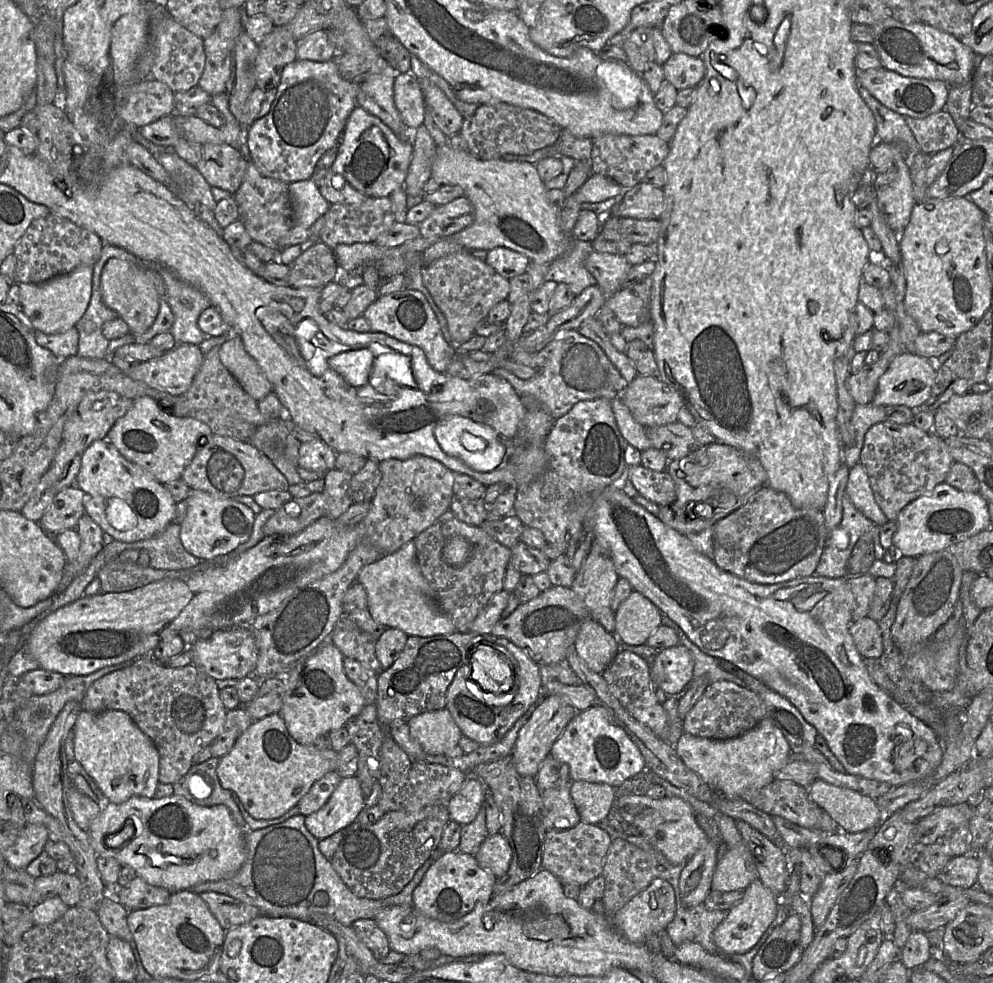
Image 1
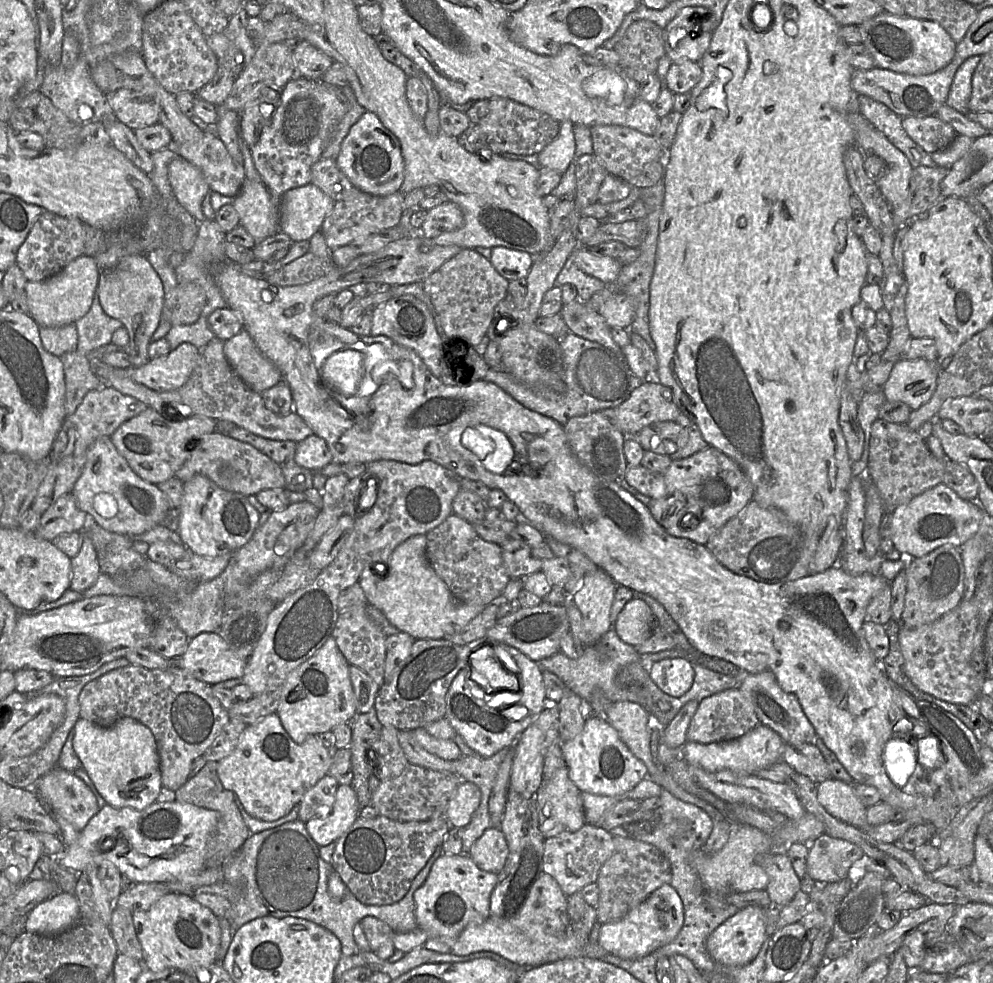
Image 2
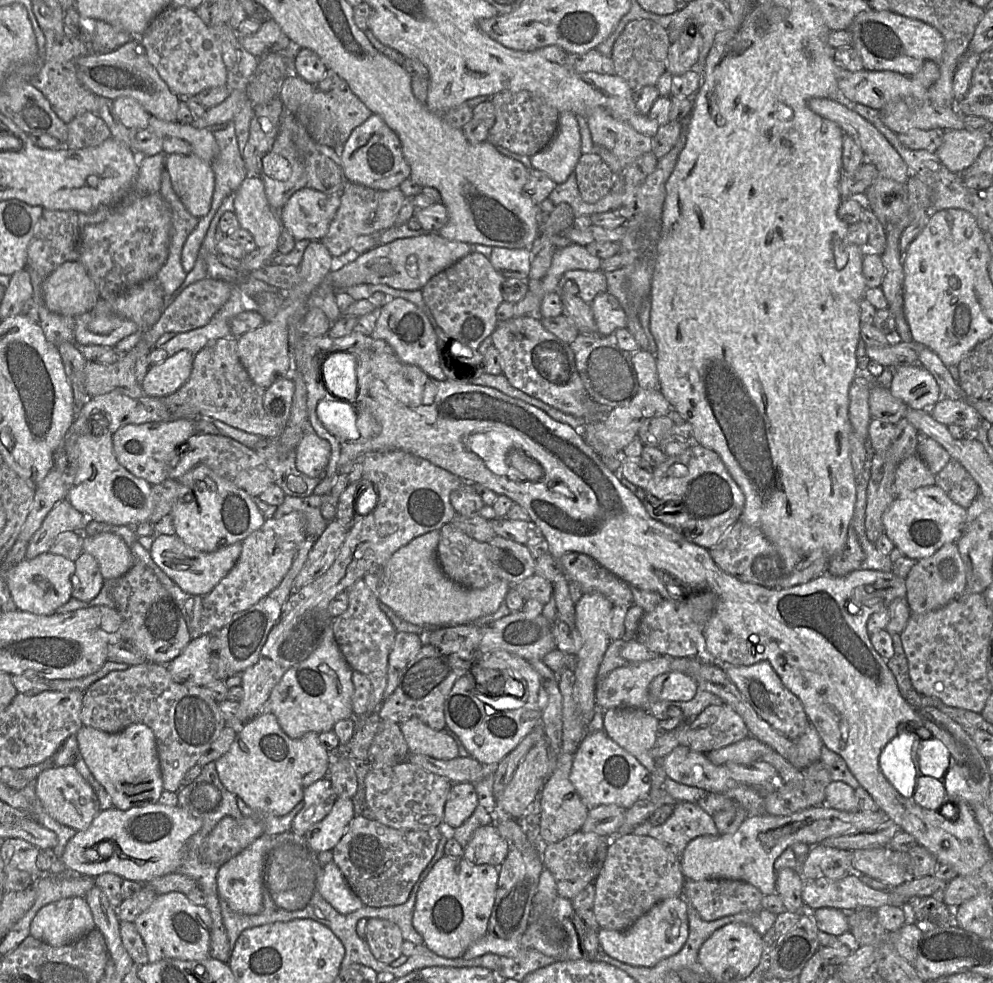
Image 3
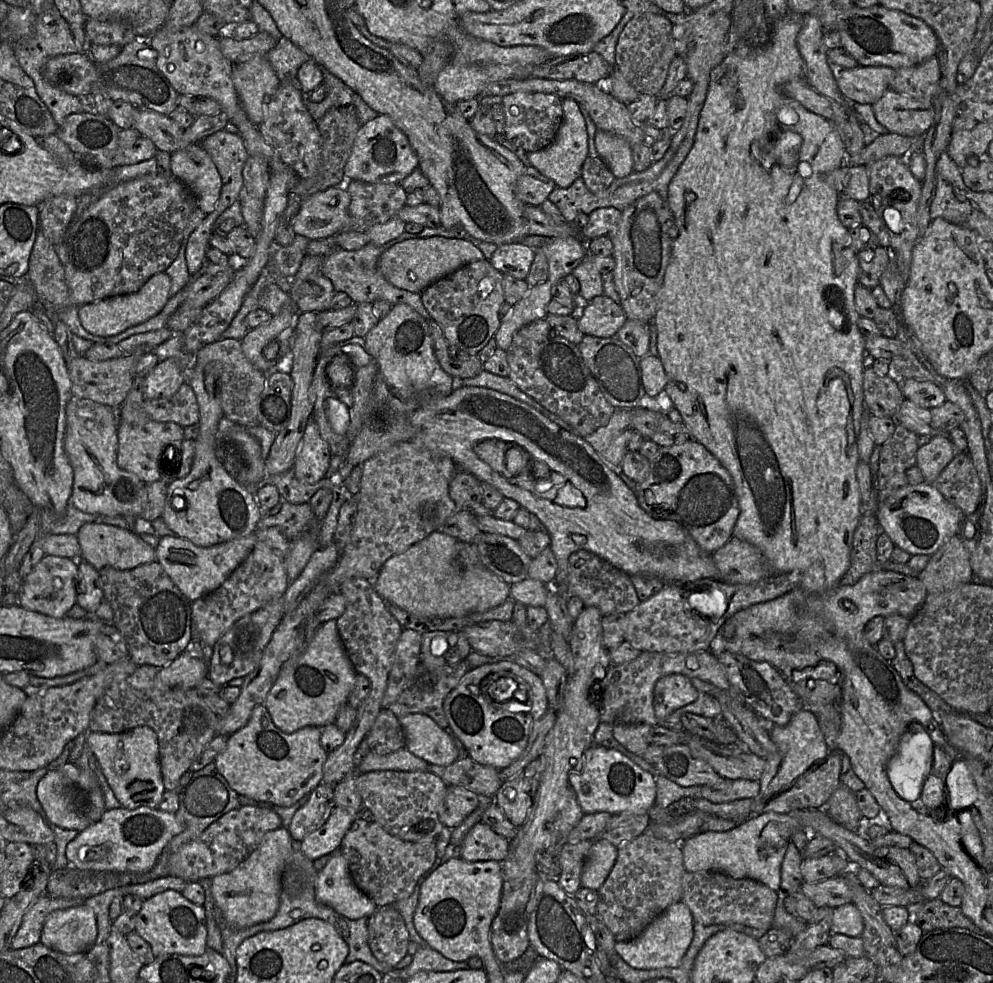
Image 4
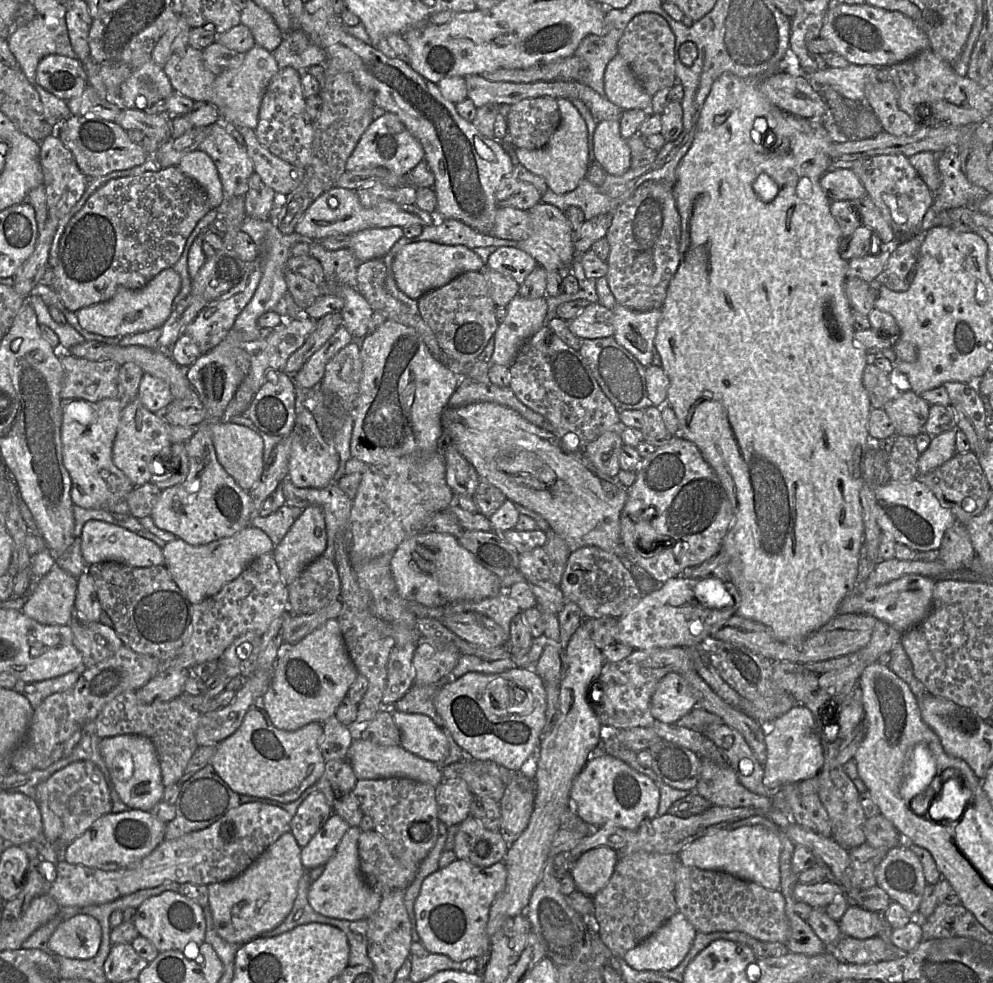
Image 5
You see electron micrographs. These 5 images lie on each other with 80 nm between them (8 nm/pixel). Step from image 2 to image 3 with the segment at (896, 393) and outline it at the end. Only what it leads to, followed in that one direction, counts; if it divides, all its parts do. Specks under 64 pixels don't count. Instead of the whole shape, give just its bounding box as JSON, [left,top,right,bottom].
[889,363,940,409]

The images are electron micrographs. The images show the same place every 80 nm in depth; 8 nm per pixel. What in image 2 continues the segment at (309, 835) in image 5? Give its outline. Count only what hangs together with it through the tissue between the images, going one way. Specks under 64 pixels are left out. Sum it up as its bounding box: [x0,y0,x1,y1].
[298,774,339,823]

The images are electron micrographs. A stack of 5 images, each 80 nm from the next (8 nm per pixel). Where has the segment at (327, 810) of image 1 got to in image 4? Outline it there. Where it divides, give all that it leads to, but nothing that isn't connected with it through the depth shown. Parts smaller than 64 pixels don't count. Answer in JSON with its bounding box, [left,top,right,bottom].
[301,806,358,861]

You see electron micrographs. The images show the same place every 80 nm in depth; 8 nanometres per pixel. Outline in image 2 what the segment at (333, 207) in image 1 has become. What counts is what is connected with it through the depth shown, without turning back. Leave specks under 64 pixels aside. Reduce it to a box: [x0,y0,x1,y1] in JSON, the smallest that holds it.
[321,187,404,252]

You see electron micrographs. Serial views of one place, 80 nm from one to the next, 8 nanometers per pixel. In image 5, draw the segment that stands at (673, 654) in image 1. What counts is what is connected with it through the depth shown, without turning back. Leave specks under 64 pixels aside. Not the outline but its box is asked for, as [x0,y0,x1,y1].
[650,674,697,724]

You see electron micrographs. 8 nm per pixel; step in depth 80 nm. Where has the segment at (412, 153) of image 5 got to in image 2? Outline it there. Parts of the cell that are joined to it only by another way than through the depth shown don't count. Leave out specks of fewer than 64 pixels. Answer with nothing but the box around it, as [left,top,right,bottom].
[336,111,404,196]

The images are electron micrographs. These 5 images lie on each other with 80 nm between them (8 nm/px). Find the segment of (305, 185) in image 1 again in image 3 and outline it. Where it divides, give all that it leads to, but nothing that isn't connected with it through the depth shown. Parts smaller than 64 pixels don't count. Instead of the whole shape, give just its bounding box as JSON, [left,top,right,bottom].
[279,187,341,241]

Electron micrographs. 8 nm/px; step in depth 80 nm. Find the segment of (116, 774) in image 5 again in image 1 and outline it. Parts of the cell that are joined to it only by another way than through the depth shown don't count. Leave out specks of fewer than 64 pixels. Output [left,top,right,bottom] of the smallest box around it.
[72,709,159,803]

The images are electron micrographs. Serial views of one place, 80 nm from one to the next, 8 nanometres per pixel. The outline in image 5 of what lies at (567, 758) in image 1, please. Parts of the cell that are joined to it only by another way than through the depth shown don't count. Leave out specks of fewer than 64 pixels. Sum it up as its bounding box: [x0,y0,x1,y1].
[569,754,660,830]

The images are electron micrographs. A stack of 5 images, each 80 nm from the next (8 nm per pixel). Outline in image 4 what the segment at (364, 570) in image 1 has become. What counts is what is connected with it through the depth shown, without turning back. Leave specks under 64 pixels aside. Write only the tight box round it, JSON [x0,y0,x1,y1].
[373,531,510,618]

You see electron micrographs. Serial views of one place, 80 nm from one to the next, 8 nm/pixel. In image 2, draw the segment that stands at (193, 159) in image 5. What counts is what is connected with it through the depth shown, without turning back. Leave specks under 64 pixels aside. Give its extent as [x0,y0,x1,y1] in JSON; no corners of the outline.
[168,156,212,221]

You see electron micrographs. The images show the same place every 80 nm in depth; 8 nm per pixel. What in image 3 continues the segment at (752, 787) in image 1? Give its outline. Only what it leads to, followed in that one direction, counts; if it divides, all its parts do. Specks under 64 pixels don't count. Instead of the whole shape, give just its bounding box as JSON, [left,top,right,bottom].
[706,736,769,766]

